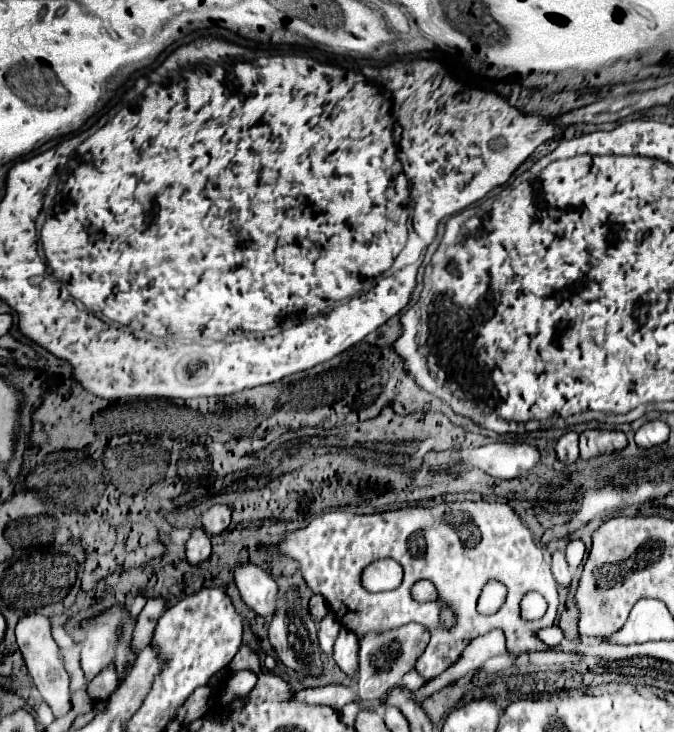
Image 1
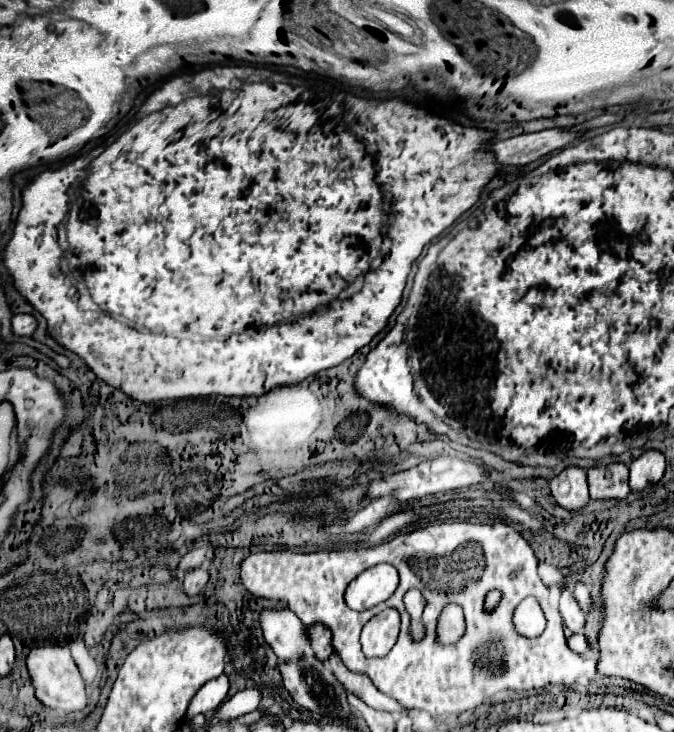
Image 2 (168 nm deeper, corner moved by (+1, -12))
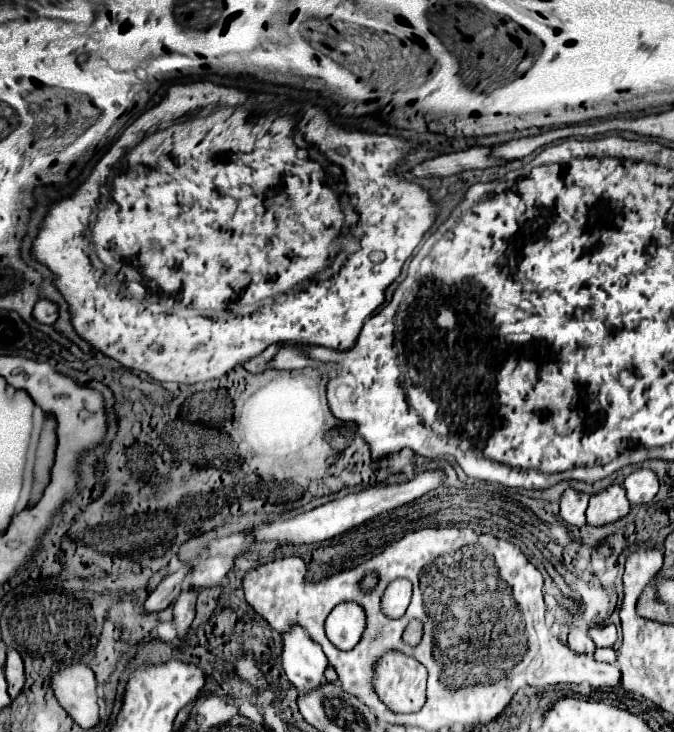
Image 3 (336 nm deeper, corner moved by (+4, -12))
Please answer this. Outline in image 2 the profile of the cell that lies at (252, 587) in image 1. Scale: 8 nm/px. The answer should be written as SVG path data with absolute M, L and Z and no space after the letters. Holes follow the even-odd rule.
M261 610L259 624L265 642L279 660L291 660L303 656L309 650L307 632L291 610Z

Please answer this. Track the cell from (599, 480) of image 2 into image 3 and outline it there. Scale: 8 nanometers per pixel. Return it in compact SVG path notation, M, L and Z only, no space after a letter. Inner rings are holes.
M608 486L604 492L590 498L590 506L586 510L590 526L606 526L630 512L630 502L626 500L626 492L622 486Z

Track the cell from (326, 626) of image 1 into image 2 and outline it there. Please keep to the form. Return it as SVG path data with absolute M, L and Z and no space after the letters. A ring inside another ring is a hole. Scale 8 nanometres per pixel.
M335 652L329 656L327 664L329 664L329 668L333 670L333 674L337 676L337 680L345 686L345 690L357 694L367 706L371 706L371 708L375 708L375 710L385 710L385 712L391 712L391 714L405 710L405 708L403 708L399 702L395 702L393 698L381 694L367 676L355 674L355 672L347 670L345 664L341 662L341 658L339 658Z

